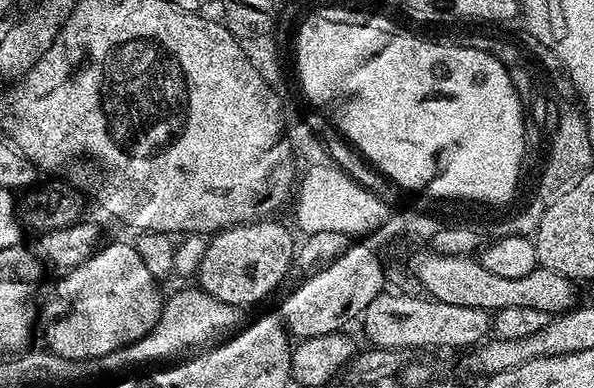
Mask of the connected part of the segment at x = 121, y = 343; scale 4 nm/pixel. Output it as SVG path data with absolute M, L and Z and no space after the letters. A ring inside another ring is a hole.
M130 241L108 243L99 246L98 252L84 261L84 265L76 265L71 271L65 272L46 299L44 311L48 315L45 346L65 359L99 359L135 343L158 323L164 302L160 283L154 279L149 266Z

